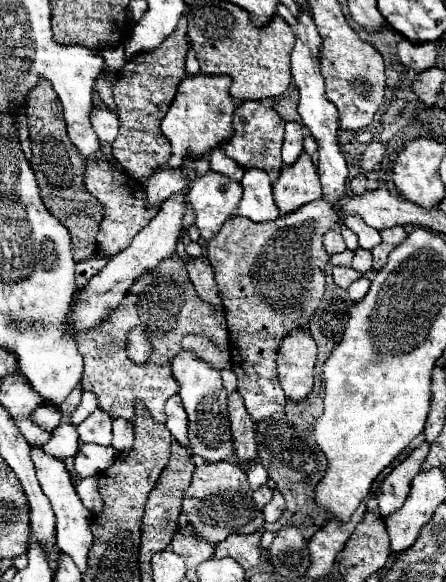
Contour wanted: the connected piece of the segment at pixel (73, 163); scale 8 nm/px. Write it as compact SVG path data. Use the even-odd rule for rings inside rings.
M40 82L30 92L26 118L32 144L32 170L36 174L42 202L48 208L48 212L68 228L72 236L74 260L84 262L88 260L88 256L92 256L92 252L96 252L96 232L102 222L102 204L84 186L86 160L66 134L66 122L58 96L48 82Z

